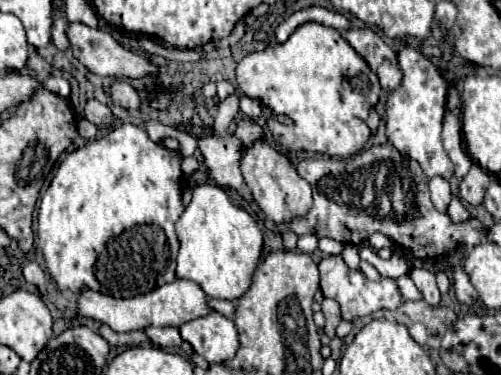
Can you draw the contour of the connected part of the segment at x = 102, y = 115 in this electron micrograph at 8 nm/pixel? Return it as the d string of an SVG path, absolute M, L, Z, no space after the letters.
M90 100L84 108L84 118L96 124L98 128L106 128L114 124L114 114L106 104L100 104L98 100Z

